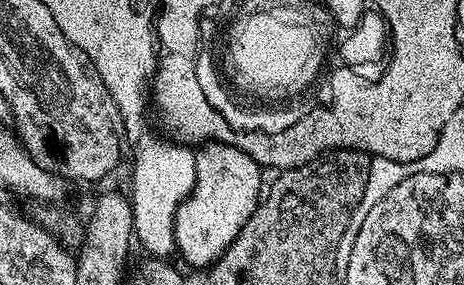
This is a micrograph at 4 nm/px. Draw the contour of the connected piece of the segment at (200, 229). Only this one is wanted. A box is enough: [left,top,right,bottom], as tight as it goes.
[172,141,262,267]

